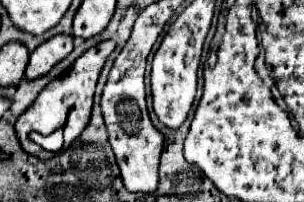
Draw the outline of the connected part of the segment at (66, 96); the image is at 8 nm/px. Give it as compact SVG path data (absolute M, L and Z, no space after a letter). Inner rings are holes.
M103 41L103 43L95 45L95 47L91 47L89 51L85 51L85 53L69 67L69 71L67 71L63 77L57 77L55 81L51 81L51 83L45 87L45 91L31 103L31 107L17 119L17 139L19 139L21 147L23 147L27 153L31 153L31 155L35 155L37 159L43 159L43 161L45 161L45 159L51 159L51 153L43 151L41 147L37 147L37 145L29 139L29 133L31 133L31 131L37 131L37 133L41 133L41 135L51 135L51 133L57 131L59 127L65 127L65 125L67 125L69 113L71 113L75 107L77 107L77 123L79 123L79 125L87 125L89 115L83 113L83 111L87 111L87 107L89 107L91 101L93 101L93 93L95 93L95 85L97 85L99 73L101 73L101 69L103 69L107 57L113 53L113 49L115 49L115 41Z

